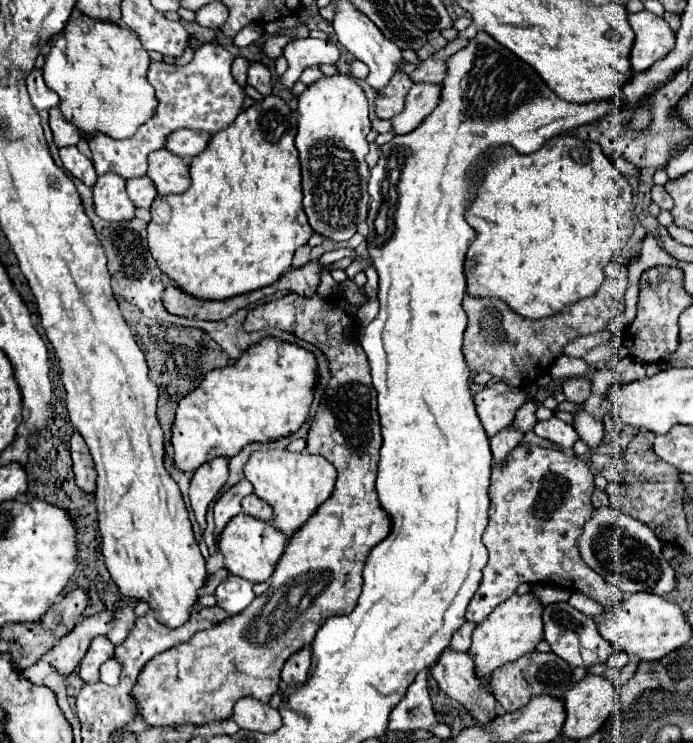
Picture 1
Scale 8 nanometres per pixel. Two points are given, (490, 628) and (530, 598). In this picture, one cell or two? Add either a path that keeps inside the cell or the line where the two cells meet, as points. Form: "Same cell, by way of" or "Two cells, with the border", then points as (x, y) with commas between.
Same cell, by way of (513, 615)

